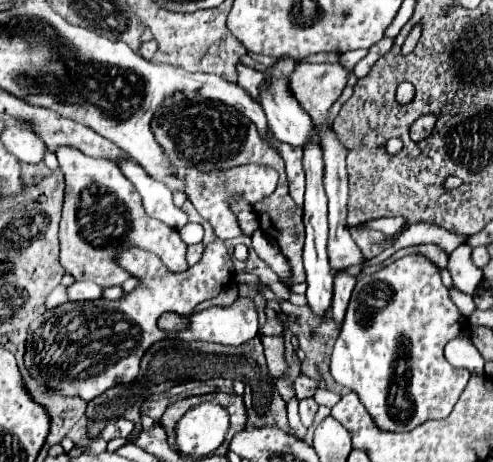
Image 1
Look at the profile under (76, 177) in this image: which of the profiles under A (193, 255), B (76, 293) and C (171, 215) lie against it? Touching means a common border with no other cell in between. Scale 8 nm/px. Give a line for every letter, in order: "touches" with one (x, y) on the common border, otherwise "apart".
A: touches (185, 256)
B: touches (91, 281)
C: touches (141, 199)

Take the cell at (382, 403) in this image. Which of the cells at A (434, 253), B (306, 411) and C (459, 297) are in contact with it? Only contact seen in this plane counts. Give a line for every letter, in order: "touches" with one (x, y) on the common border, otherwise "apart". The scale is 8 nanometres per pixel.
A: touches (417, 253)
B: apart
C: touches (455, 305)

